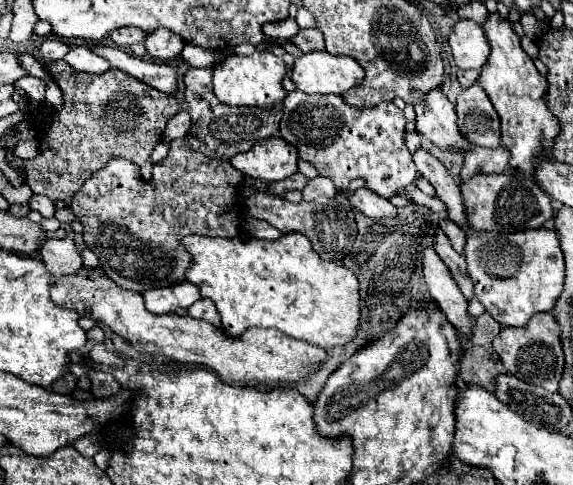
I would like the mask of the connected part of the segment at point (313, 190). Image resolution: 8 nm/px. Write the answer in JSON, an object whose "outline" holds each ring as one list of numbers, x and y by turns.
{"outline":[[317,176,313,180,307,182,307,186,303,188,303,200,315,200,317,196,335,196,337,190,333,186,333,182,329,178,323,178,323,176]]}

